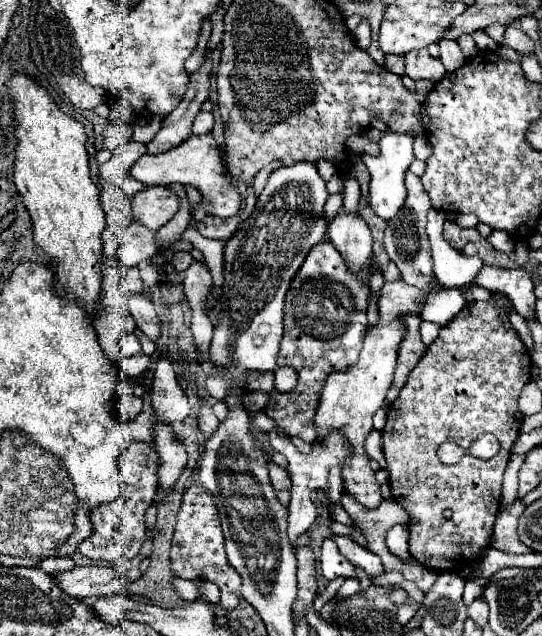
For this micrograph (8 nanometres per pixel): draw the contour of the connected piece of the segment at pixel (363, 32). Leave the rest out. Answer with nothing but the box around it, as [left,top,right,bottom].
[352,20,372,50]

